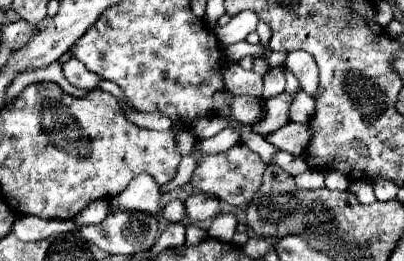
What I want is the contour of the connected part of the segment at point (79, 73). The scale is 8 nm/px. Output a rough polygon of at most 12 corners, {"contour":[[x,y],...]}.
{"contour":[[75,58],[63,64],[63,74],[75,88],[95,90],[101,78]]}

